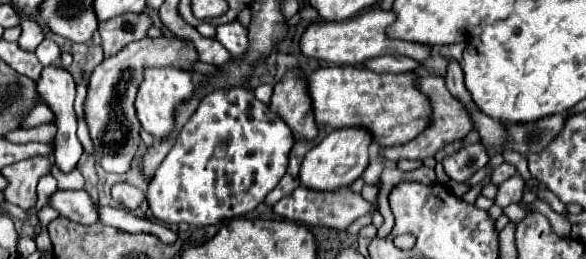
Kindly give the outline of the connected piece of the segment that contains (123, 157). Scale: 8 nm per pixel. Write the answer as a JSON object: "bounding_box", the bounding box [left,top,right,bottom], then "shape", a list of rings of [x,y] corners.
{"bounding_box":[84,36,200,174],"shape":[[[158,36],[144,38],[138,42],[130,42],[124,50],[114,54],[112,58],[102,60],[90,76],[88,94],[84,100],[84,118],[90,130],[90,140],[96,148],[96,158],[106,172],[126,174],[132,168],[132,160],[140,148],[140,122],[136,118],[134,98],[140,88],[140,80],[144,80],[144,70],[148,66],[176,66],[182,70],[192,70],[194,64],[200,64],[198,52],[190,40],[180,40],[176,36]]]}

